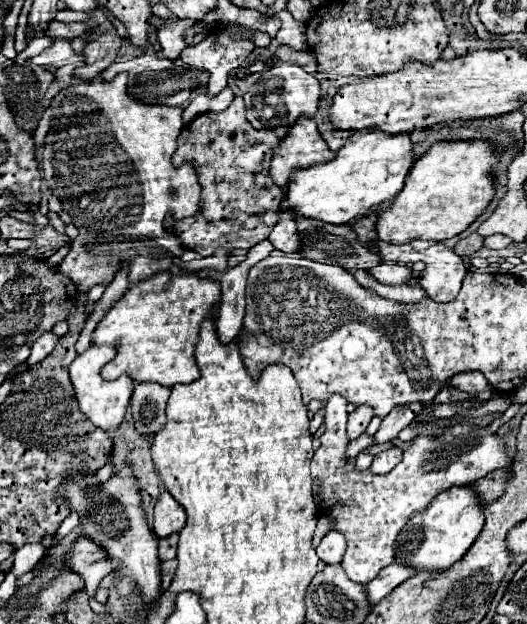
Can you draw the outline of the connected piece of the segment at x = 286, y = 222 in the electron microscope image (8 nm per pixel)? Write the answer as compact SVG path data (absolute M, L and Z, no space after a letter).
M282 210L280 212L280 220L276 222L276 226L274 226L274 230L272 230L268 240L280 252L298 250L298 232L296 232L296 224L292 220L292 212L290 210Z

